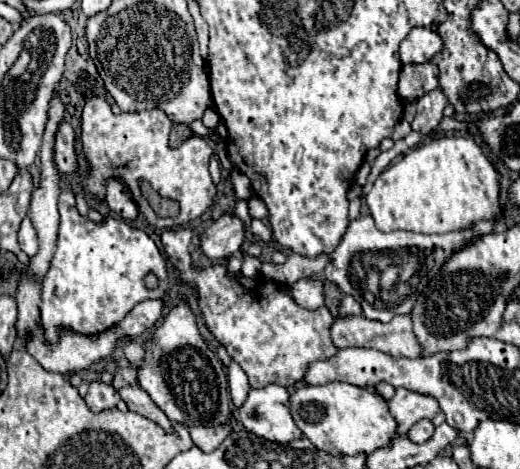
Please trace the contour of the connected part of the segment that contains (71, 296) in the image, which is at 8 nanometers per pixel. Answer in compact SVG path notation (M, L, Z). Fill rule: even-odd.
M62 190L58 198L58 211L58 250L42 282L40 313L46 342L56 342L58 332L62 330L72 330L84 336L106 332L138 302L166 296L166 262L146 232L130 226L122 218L92 222L76 210L72 190ZM148 272L154 272L160 278L160 288L148 290L144 286L144 276Z

